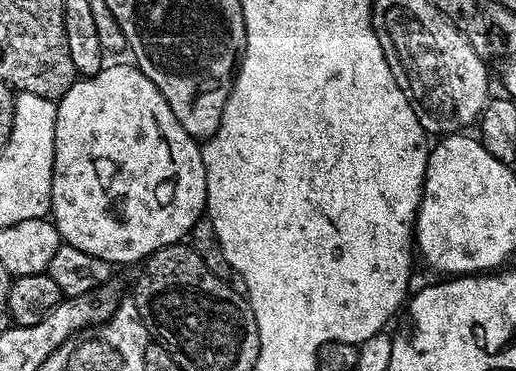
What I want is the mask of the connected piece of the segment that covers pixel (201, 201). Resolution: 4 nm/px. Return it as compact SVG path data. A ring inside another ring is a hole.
M111 64L104 65L100 74L94 74L92 78L80 77L69 88L69 92L65 92L62 98L58 99L55 111L57 112L57 124L55 125L55 151L53 152L53 188L51 189L51 209L49 211L50 217L56 229L59 230L59 235L62 241L68 246L77 248L81 252L89 252L89 256L97 256L101 260L112 264L118 262L136 262L142 263L144 260L151 257L153 252L157 252L166 246L173 246L182 243L184 239L190 235L194 225L197 224L199 218L204 217L207 208L207 185L205 184L205 164L203 163L203 151L200 143L189 136L189 132L185 132L185 128L181 128L181 124L177 120L177 116L173 116L173 108L169 108L169 104L165 100L165 96L161 96L161 92L153 84L153 80L149 80L149 76L145 76L139 67L134 64L128 66L111 66Z

